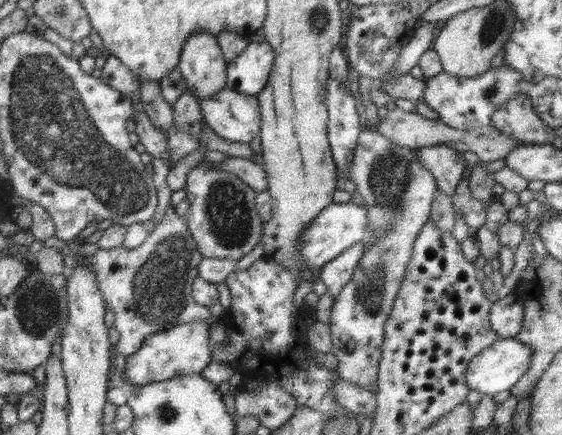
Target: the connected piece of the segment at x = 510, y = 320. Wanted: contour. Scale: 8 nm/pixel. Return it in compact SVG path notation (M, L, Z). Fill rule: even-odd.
M515 294L492 302L489 324L493 334L499 339L511 338L517 334L522 325L523 307L515 300Z

